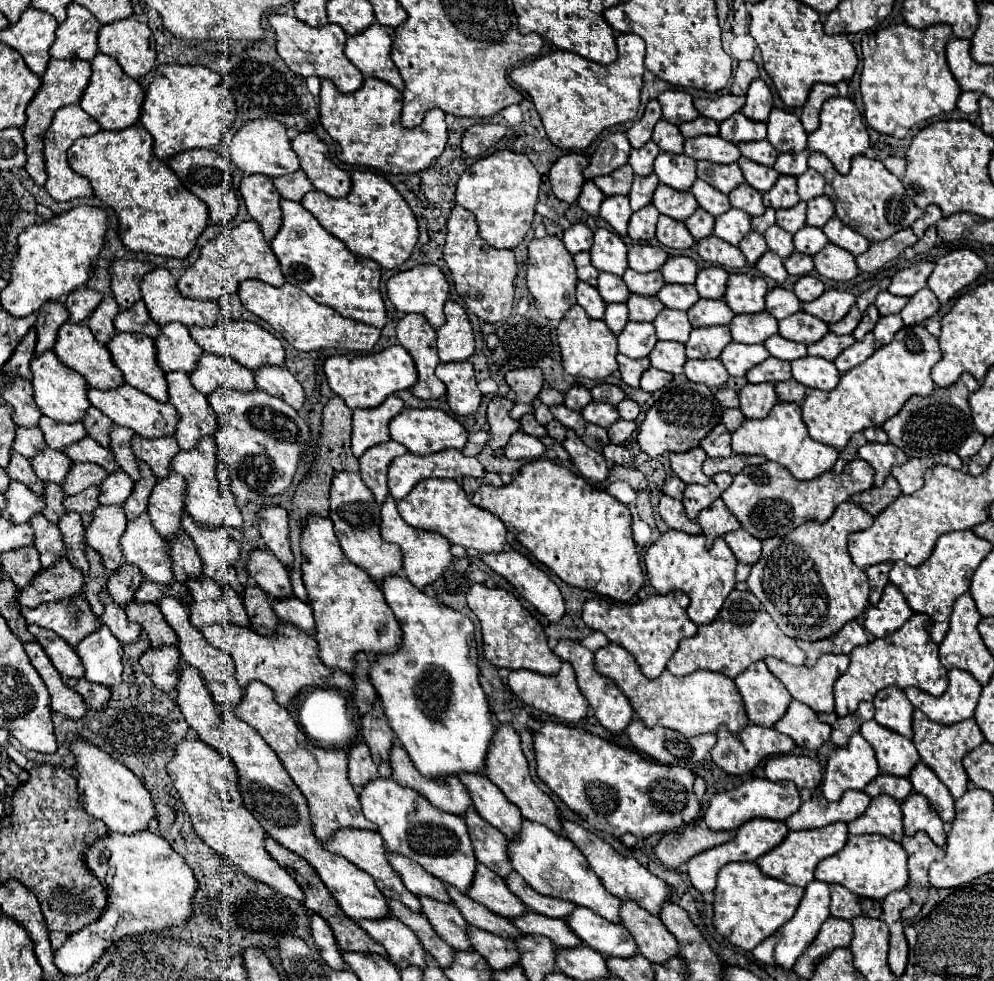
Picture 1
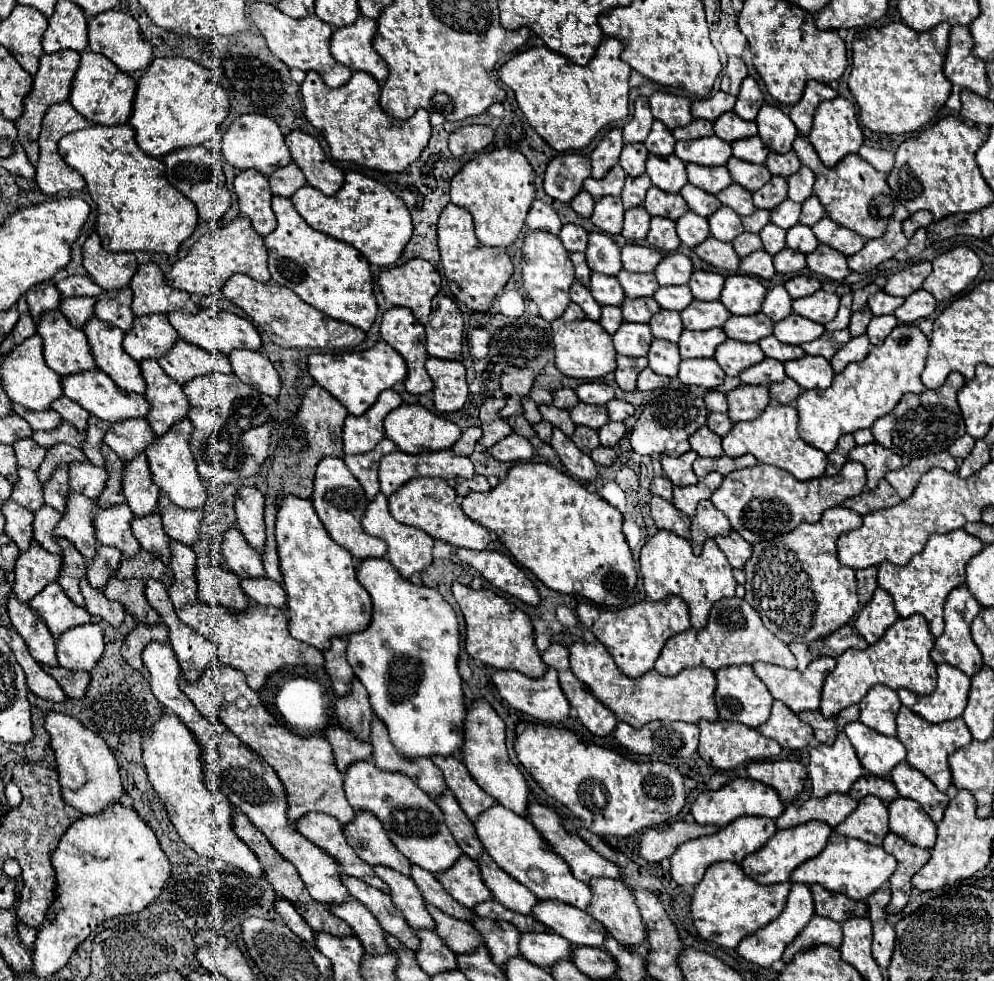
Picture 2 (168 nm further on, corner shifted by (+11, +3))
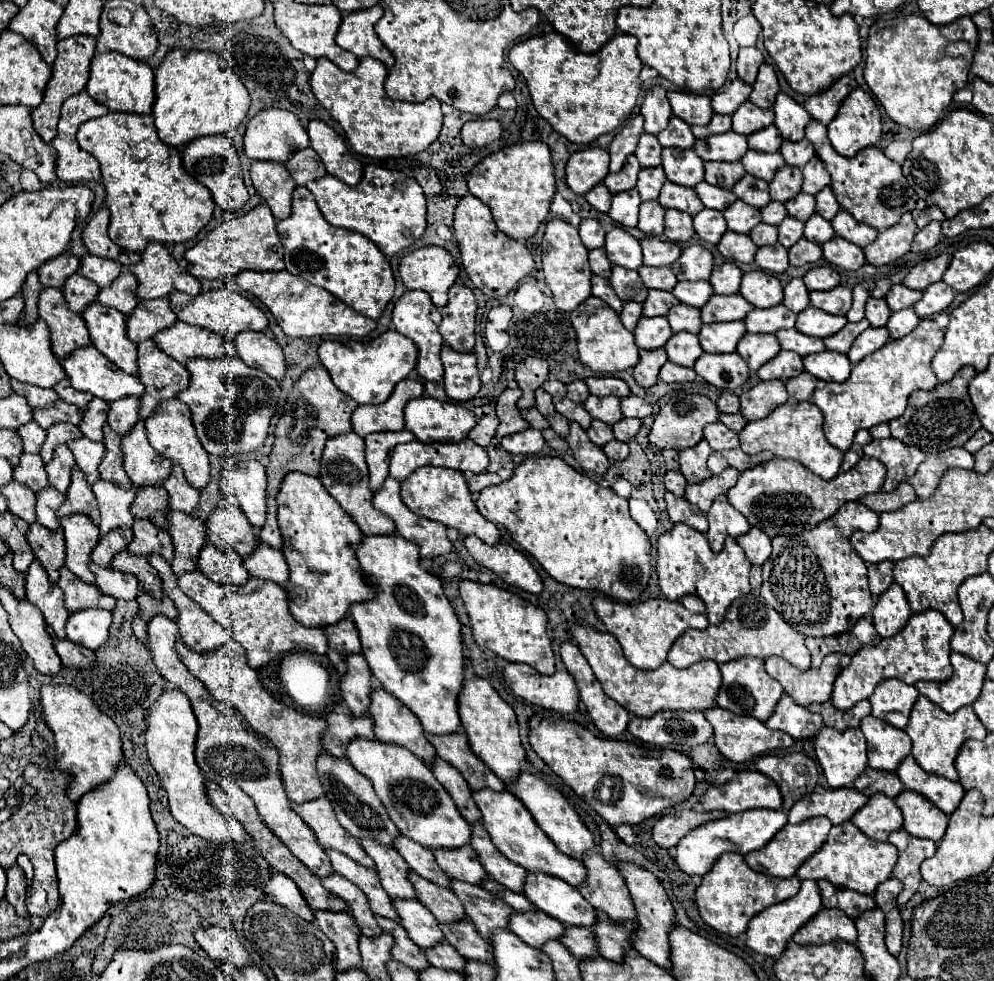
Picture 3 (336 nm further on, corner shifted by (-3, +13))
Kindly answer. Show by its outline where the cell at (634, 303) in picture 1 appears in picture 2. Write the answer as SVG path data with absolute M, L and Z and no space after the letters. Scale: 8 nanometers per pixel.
M638 297L638 299L628 299L622 303L622 313L624 321L630 323L648 323L654 313L660 311L660 305L654 301L654 297Z

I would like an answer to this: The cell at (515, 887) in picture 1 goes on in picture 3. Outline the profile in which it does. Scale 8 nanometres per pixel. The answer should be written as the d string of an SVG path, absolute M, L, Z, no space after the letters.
M474 825L472 827L472 841L470 845L476 849L486 873L504 885L510 891L524 893L524 879L528 871L516 863L512 863L508 857L504 857L496 845L492 843L488 831L484 831L484 825Z

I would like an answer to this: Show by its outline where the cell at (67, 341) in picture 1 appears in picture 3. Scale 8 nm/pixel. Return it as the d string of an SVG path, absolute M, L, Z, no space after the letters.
M42 289L38 299L40 317L48 323L52 335L52 351L58 359L68 357L72 351L92 345L88 327L82 315L68 309L60 289Z

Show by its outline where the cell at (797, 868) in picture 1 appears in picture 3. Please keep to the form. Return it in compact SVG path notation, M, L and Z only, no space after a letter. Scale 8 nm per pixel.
M812 817L804 823L798 825L786 825L776 837L770 839L768 845L764 845L760 851L752 851L746 855L746 863L760 873L766 873L770 877L792 877L796 875L798 867L812 857L816 851L820 851L820 847L826 843L828 833L832 829L832 823L828 823L828 819L824 817Z

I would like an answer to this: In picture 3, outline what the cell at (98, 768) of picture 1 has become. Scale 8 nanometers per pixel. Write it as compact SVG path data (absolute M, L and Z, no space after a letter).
M44 685L40 689L40 703L46 715L46 723L56 739L56 759L62 771L68 771L74 779L68 787L68 797L80 801L82 795L106 783L116 773L116 767L124 761L122 741L116 723L104 715L88 695L68 685Z

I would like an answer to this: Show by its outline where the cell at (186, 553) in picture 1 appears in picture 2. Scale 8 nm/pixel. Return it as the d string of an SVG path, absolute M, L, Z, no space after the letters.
M158 511L146 515L146 517L134 517L132 519L132 533L138 539L140 547L154 553L162 563L170 563L170 537L166 535L162 527L162 517Z

